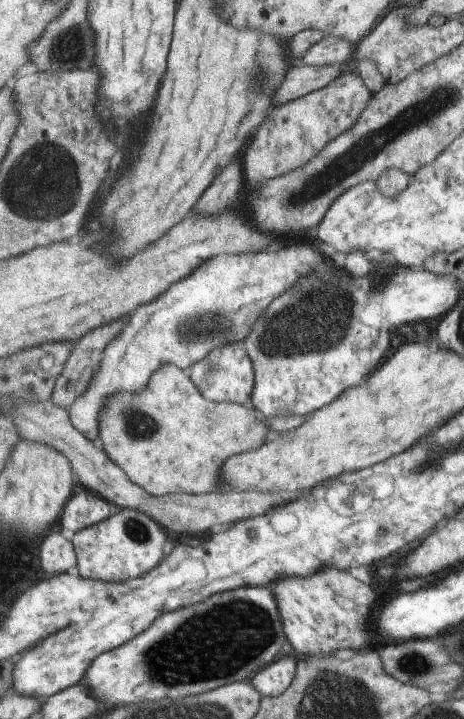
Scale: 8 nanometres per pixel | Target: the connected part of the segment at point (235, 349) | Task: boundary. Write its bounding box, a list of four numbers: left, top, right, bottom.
[189,342,255,406]

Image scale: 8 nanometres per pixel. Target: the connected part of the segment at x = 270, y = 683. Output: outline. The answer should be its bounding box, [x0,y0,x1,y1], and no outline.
[251,656,299,698]

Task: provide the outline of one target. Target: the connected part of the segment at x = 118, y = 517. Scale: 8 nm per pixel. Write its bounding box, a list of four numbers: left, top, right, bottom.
[71,510,169,584]

